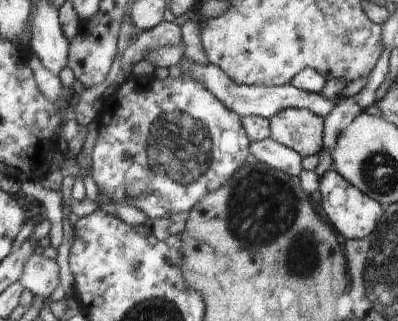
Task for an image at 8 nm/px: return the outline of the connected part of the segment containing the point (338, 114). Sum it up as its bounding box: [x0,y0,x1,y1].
[324,96,363,153]

